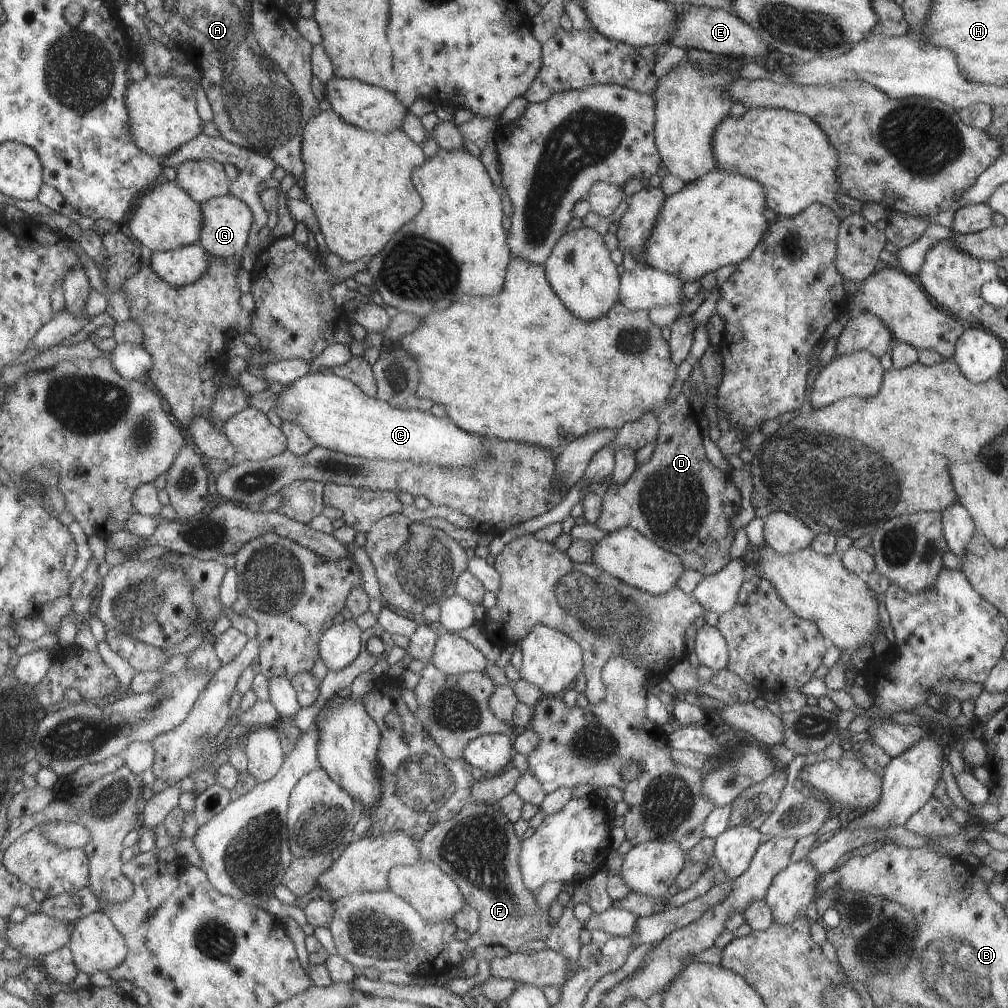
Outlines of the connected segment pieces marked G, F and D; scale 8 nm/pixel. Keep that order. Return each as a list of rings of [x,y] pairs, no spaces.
[[[231,194],[211,198],[201,202],[203,230],[198,243],[209,256],[231,257],[238,255],[245,247],[247,235],[252,223],[249,206],[242,199],[235,198]]]
[[[467,802],[453,818],[433,825],[419,844],[419,861],[433,862],[441,867],[462,891],[466,905],[479,916],[477,931],[463,943],[469,949],[478,946],[502,946],[509,953],[517,952],[521,944],[541,940],[550,932],[548,910],[539,910],[534,895],[526,890],[519,874],[515,856],[519,852],[519,838],[511,822],[501,814],[499,804]]]
[[[681,391],[671,404],[657,412],[659,429],[653,453],[647,462],[636,464],[625,482],[617,486],[607,486],[602,497],[601,512],[594,525],[605,533],[623,529],[625,526],[633,528],[662,550],[677,555],[685,570],[697,570],[705,577],[718,573],[731,560],[730,550],[736,533],[731,527],[731,520],[740,510],[740,496],[729,477],[711,466],[705,458],[699,428],[687,404],[687,397],[687,392]]]

